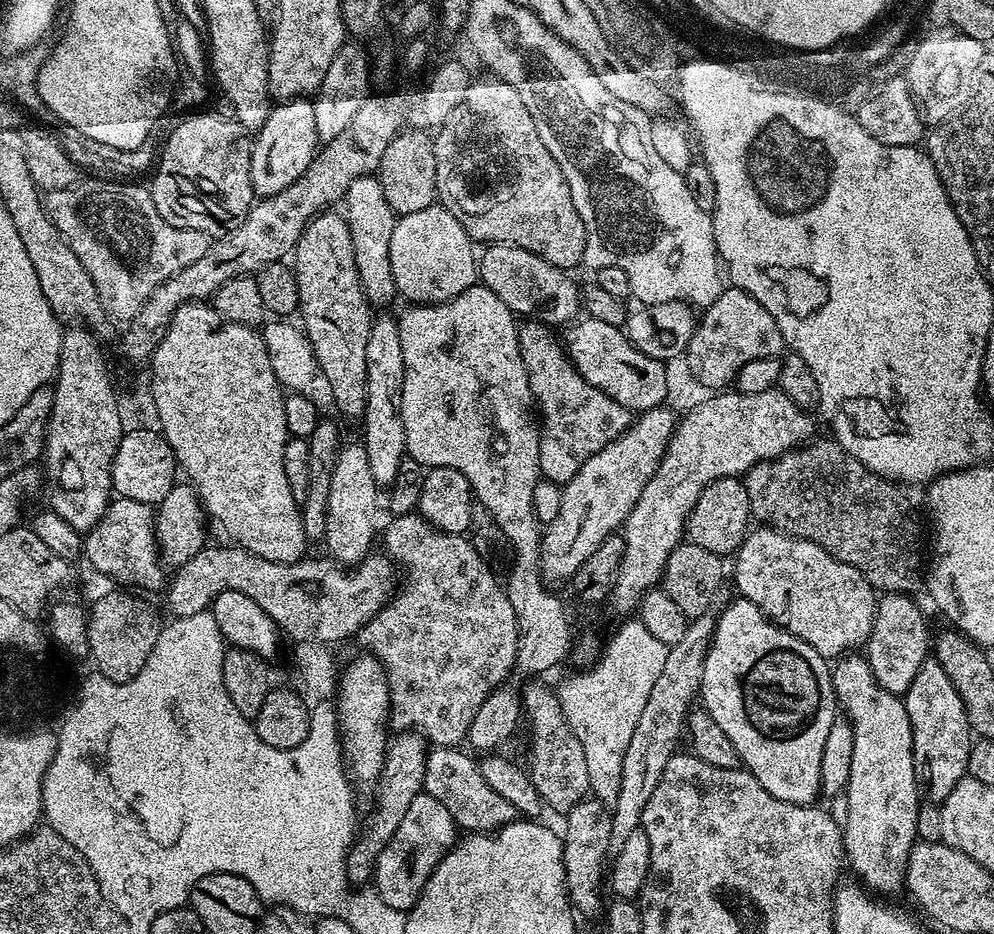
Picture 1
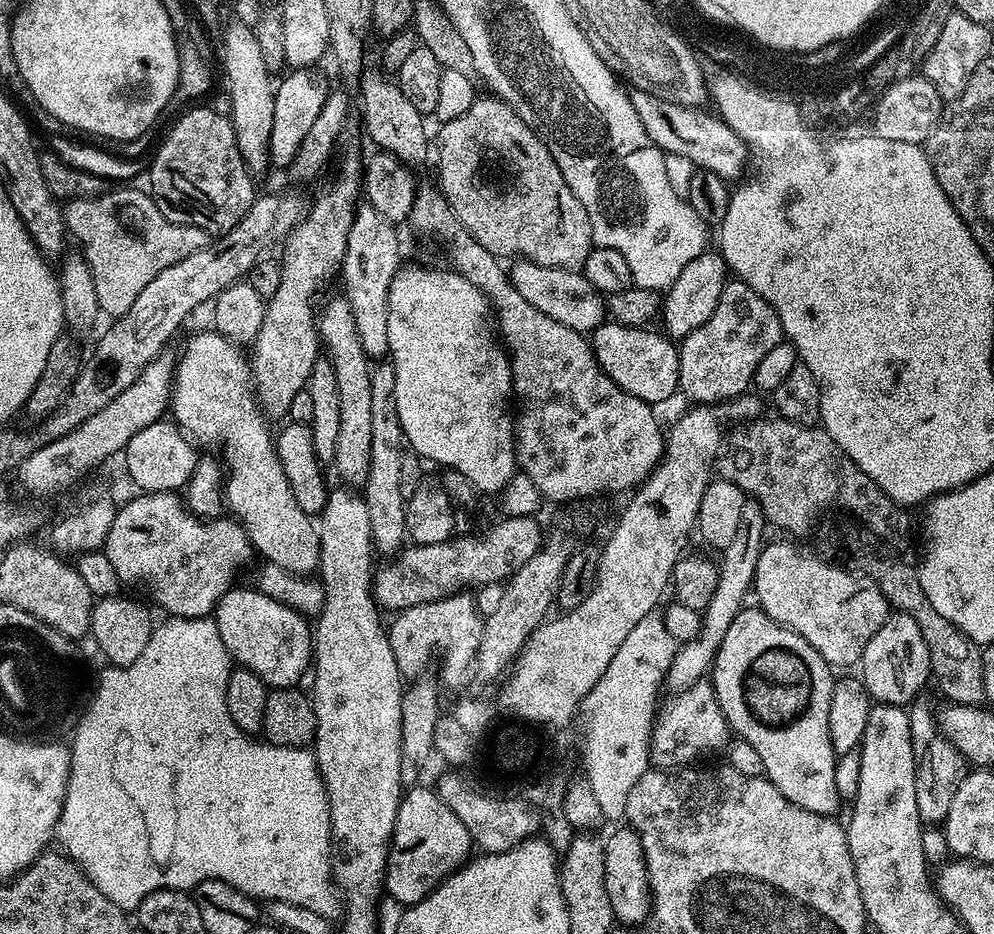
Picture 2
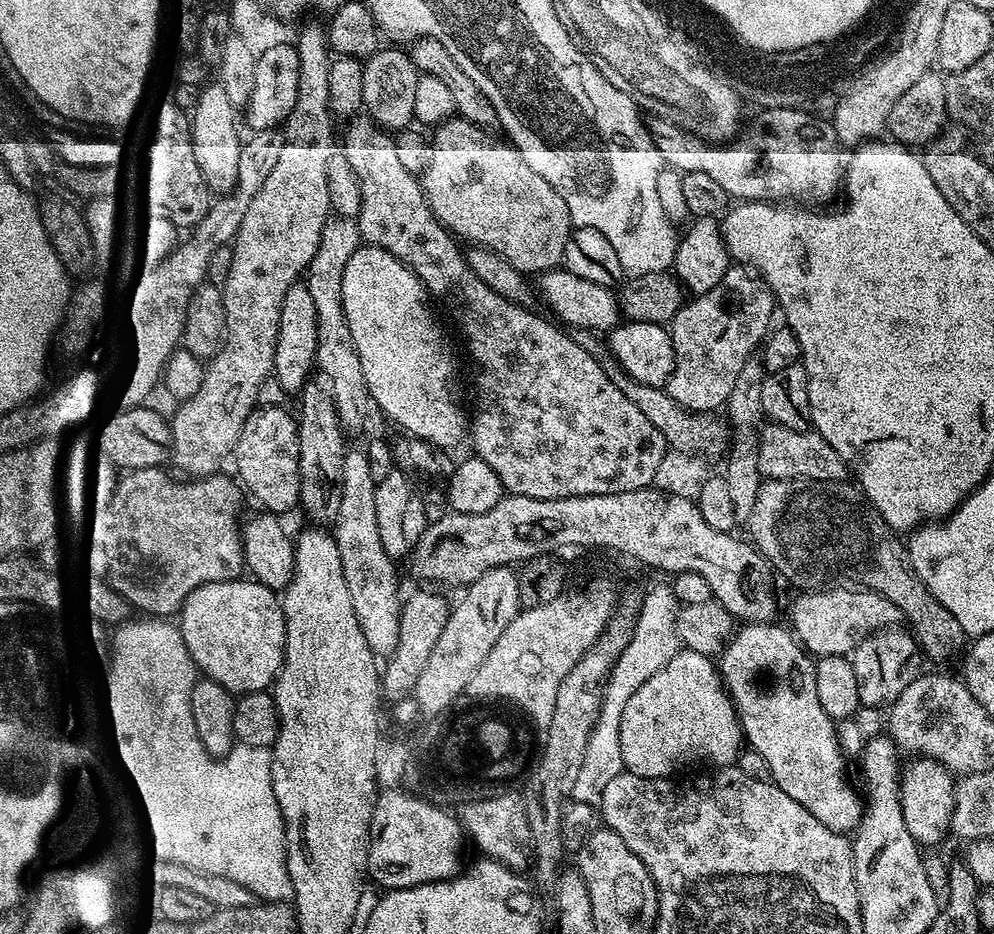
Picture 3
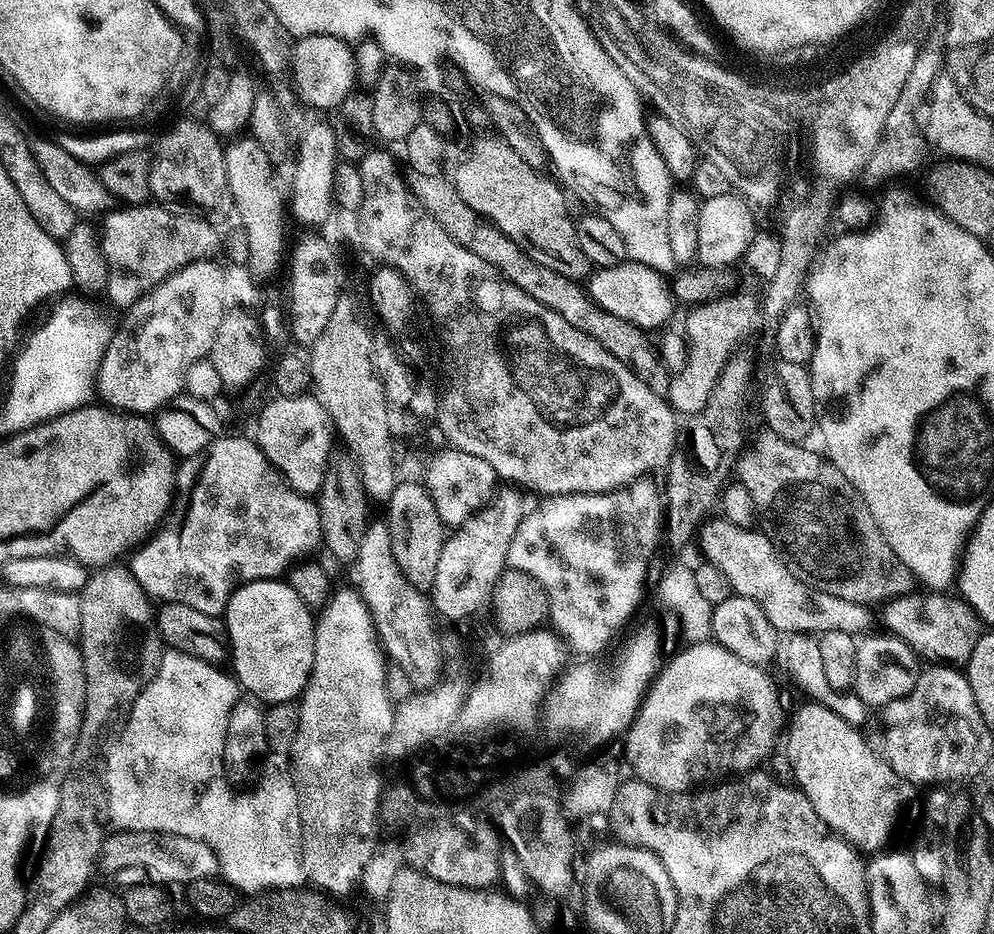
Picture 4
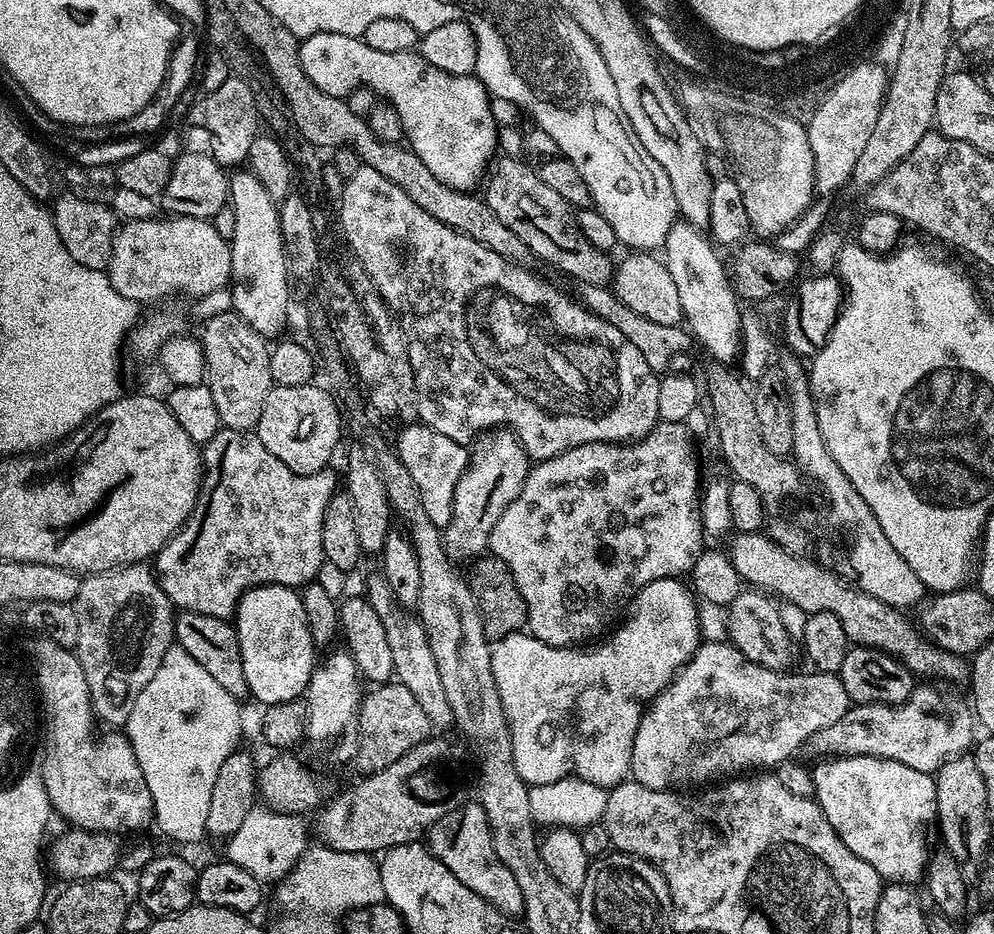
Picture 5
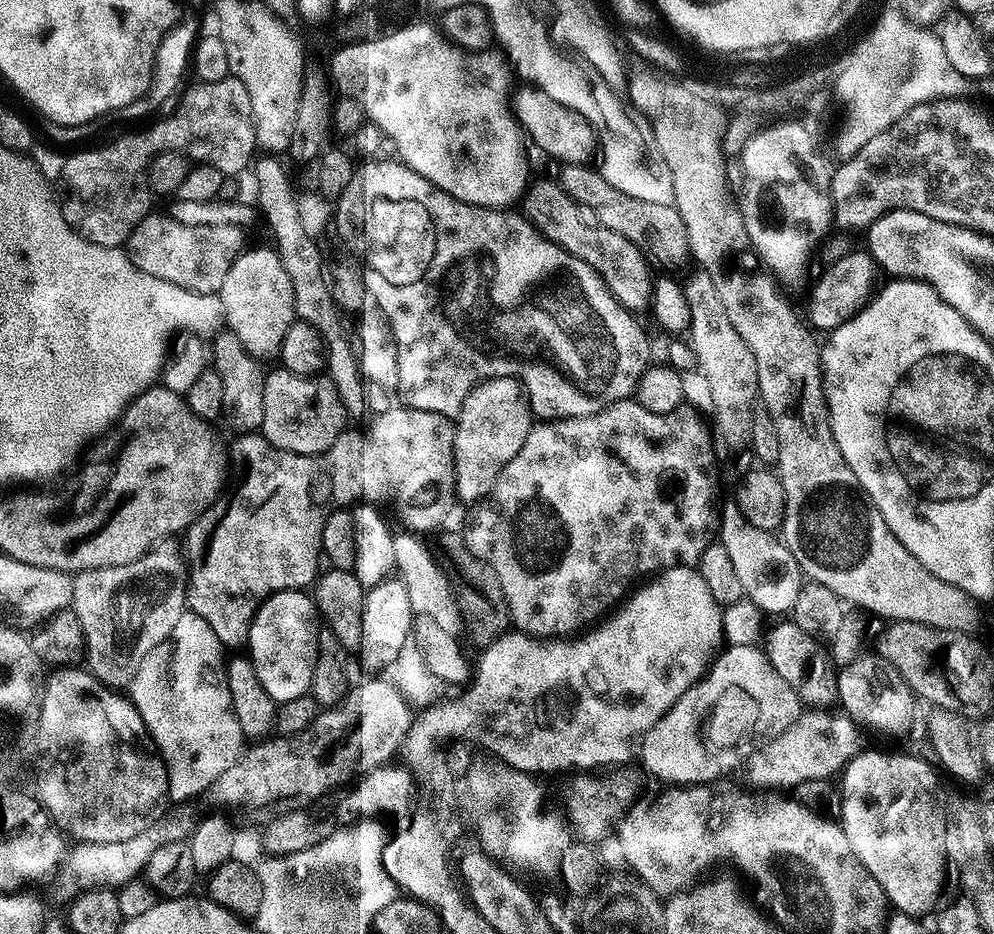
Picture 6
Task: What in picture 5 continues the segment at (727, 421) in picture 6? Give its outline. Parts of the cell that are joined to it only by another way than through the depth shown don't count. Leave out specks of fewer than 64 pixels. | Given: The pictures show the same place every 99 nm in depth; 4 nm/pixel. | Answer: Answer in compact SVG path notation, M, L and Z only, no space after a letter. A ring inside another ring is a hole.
M677 222L666 234L662 259L666 270L670 270L670 278L674 278L684 320L693 337L708 347L713 361L732 362L741 351L742 309L736 305L738 295L726 271L726 264L720 261L716 251L717 245L701 229L687 222Z

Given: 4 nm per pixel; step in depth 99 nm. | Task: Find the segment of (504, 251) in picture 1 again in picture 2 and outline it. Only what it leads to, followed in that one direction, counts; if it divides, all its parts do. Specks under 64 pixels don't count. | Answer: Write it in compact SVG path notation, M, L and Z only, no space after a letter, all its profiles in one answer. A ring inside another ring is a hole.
M523 258L513 264L516 265L510 268L510 281L514 290L518 290L534 309L542 310L542 314L554 318L554 322L562 322L562 326L570 326L581 334L591 334L605 323L605 297L584 277L583 271L547 268Z

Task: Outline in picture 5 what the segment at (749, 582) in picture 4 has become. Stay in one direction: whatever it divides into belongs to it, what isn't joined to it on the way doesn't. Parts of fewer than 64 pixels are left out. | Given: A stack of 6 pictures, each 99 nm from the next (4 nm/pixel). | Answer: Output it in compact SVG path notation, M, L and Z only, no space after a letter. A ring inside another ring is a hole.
M741 532L732 537L734 538L730 555L745 585L763 590L773 597L781 596L781 601L798 606L807 614L813 612L834 614L834 618L842 622L842 630L846 630L848 639L853 645L879 648L881 652L888 652L891 656L899 658L907 667L924 668L924 671L927 671L925 637L913 625L912 629L900 617L903 615L897 609L866 594L847 579L833 574L811 559L793 556L767 535L760 532Z

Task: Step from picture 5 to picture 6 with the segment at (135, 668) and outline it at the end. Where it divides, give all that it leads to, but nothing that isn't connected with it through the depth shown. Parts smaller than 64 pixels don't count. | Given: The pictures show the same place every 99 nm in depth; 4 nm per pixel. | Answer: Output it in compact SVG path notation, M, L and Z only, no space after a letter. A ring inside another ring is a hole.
M164 538L153 543L134 562L126 562L124 566L102 566L75 573L72 576L70 608L82 626L84 660L88 671L105 688L120 690L136 673L135 664L171 637L178 618L182 618L186 611L186 560L181 545L175 539Z

